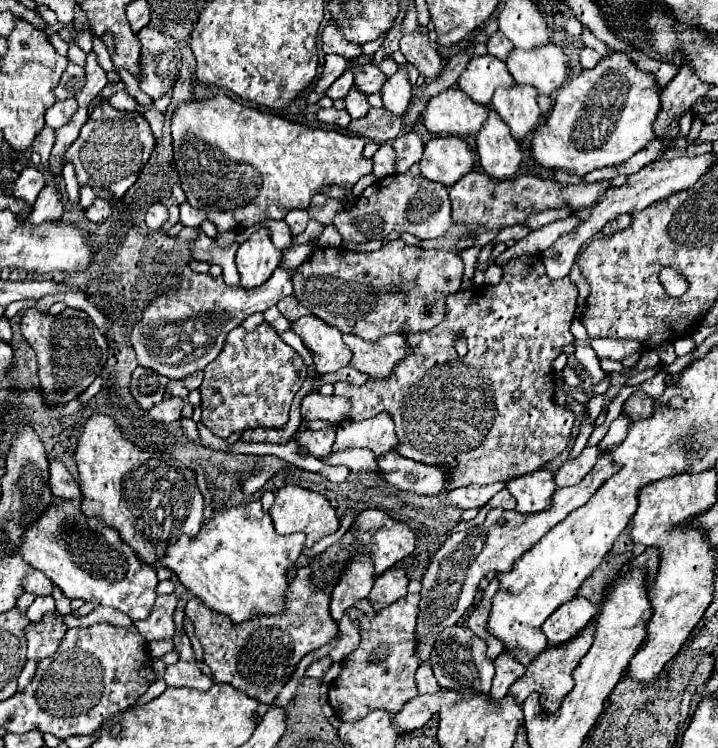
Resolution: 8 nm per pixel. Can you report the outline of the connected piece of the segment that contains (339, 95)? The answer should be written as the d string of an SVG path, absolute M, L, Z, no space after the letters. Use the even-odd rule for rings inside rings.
M347 69L329 89L327 89L327 97L329 99L345 99L347 97L347 93L349 93L349 89L351 89L351 85L353 85L353 75L351 75L351 69Z

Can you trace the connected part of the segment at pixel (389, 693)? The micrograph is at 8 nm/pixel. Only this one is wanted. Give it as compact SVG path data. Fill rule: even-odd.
M407 595L389 607L381 609L373 617L359 609L349 611L349 619L359 623L361 643L341 661L339 677L329 685L329 703L341 721L359 721L375 709L389 713L401 711L401 707L417 695L415 671L419 661L415 657L415 621L419 611L419 595Z

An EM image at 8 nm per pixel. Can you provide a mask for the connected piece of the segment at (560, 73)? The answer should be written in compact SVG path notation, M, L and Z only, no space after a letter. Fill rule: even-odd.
M553 43L529 51L511 49L505 65L517 83L533 85L543 95L559 89L569 75L567 55Z

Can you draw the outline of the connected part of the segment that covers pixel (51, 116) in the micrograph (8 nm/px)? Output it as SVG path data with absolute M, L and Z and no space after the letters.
M73 97L65 101L55 101L45 111L45 125L51 129L59 129L63 123L67 123L67 119L71 119L75 111L77 111L77 101Z

